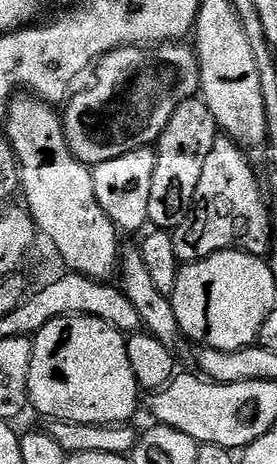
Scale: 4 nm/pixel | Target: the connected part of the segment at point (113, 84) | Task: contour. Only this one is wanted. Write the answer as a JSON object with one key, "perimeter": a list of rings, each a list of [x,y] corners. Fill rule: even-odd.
{"perimeter":[[[186,45],[129,46],[100,57],[94,68],[96,81],[85,92],[77,91],[62,112],[68,149],[83,164],[95,166],[159,141],[174,110],[200,90],[200,63],[195,51]]]}

